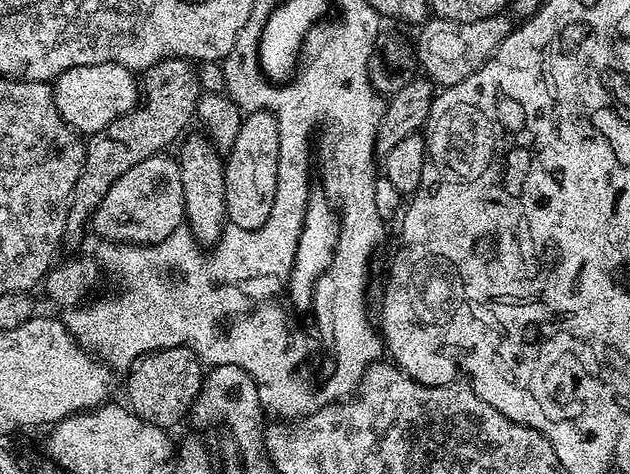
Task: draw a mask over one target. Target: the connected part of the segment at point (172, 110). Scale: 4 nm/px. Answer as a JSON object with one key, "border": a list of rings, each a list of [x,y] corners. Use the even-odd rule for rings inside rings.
{"border":[[[163,59],[143,72],[142,101],[137,102],[136,108],[130,113],[110,121],[106,129],[94,133],[87,140],[82,173],[74,185],[64,230],[69,244],[78,242],[84,231],[86,235],[92,215],[98,205],[102,205],[102,197],[110,193],[110,185],[114,185],[114,181],[118,181],[126,169],[134,169],[138,161],[161,154],[189,130],[188,122],[196,119],[196,106],[201,94],[197,68],[187,59]]]}

